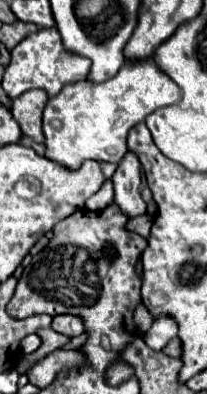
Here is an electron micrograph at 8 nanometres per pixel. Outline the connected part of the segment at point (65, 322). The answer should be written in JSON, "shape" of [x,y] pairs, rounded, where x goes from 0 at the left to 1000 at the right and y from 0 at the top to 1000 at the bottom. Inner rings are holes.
{"shape":[[[271,799],[251,810],[251,835],[271,845],[329,850],[329,855],[377,855],[406,840],[396,810],[386,805],[348,805],[348,799]]]}

